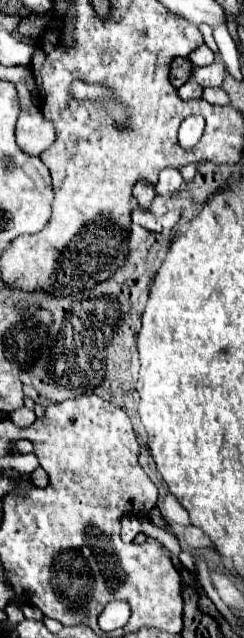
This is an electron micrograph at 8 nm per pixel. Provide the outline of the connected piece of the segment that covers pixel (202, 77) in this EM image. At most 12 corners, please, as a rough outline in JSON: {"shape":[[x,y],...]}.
{"shape":[[224,62],[194,68],[190,80],[202,88],[220,86]]}

